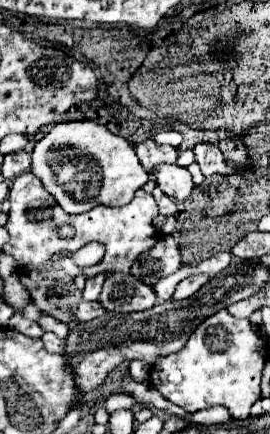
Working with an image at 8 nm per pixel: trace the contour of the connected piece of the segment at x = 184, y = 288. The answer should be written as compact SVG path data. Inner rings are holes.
M194 275L194 277L188 277L188 279L180 281L178 287L176 287L176 291L174 291L174 295L172 295L172 299L174 299L174 301L188 299L188 297L194 295L206 281L208 281L206 275Z

